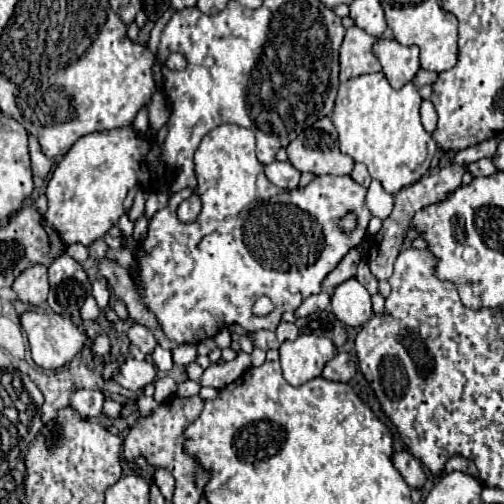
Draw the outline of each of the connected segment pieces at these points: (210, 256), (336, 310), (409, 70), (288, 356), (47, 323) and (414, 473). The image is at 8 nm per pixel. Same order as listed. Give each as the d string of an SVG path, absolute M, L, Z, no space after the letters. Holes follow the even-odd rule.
M221 124L221 126L213 128L213 130L201 140L199 148L195 150L195 174L197 174L197 180L199 180L199 190L197 190L197 192L199 192L199 196L201 196L201 212L199 212L197 220L185 224L185 222L181 222L181 220L177 218L177 206L179 206L185 198L189 198L195 190L187 188L187 190L175 192L175 194L171 194L169 204L167 204L165 208L157 210L155 216L149 220L147 236L143 238L141 246L137 244L137 250L135 250L135 276L133 276L133 282L135 282L135 286L137 286L137 292L139 292L141 300L143 300L143 304L155 314L155 318L157 318L161 330L165 332L165 336L167 336L169 340L177 342L177 344L199 344L199 342L205 340L205 338L213 338L213 336L221 330L221 324L223 324L223 326L233 326L233 324L237 324L237 326L243 326L243 328L249 330L249 332L253 332L253 330L263 330L263 328L265 328L265 330L275 330L277 324L279 324L279 320L281 320L281 314L283 314L283 312L293 312L293 310L297 310L297 306L299 306L307 296L319 294L319 292L321 292L321 282L323 282L323 278L337 266L337 262L339 262L351 248L355 248L357 244L361 244L363 238L365 238L367 224L369 224L369 218L371 218L371 214L369 214L369 210L367 210L367 206L365 206L367 188L363 188L361 184L357 184L351 176L329 176L329 174L325 174L325 176L317 176L315 180L311 180L311 182L309 182L307 186L303 186L303 188L281 190L281 188L273 186L273 184L267 180L267 176L265 176L265 172L263 172L263 164L255 158L255 134L253 134L251 130L245 130L245 128L237 126L237 124ZM351 210L353 210L353 212L357 214L357 218L359 218L357 230L353 230L351 234L341 234L339 228L337 228L337 220L339 220L343 214L351 212ZM261 296L269 296L269 298L275 302L275 310L273 310L271 314L267 314L267 316L255 316L255 314L253 314L253 304L255 304L255 300L261 298Z
M349 278L335 288L331 296L331 310L343 324L353 328L365 324L373 316L371 296L357 278Z
M381 34L373 44L373 54L383 66L383 72L393 88L401 88L413 80L419 70L419 48L403 46L393 36Z
M301 334L281 344L279 356L285 380L293 386L301 386L321 374L323 366L335 356L335 344L323 336Z
M27 310L19 316L19 320L21 320L21 326L27 332L27 338L29 338L29 344L31 344L31 356L33 356L35 364L45 368L45 370L57 370L57 368L65 366L67 362L71 362L71 358L87 342L87 336L81 334L69 318L55 314L51 310Z
M405 450L403 452L393 452L393 464L411 488L421 488L425 484L427 476L423 472L423 466L409 452L405 452Z

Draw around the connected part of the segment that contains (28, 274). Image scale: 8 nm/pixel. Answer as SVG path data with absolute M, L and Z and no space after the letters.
M35 264L27 270L23 270L15 282L13 290L19 294L19 300L29 302L33 306L39 306L47 300L49 282L47 282L47 268L43 264Z

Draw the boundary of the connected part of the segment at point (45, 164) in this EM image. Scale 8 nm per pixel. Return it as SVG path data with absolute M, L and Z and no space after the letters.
M29 134L29 154L31 154L31 168L33 168L33 174L39 176L39 178L47 178L49 172L51 172L53 160L49 160L49 158L41 152L41 146L39 146L37 138L31 136L31 134Z

